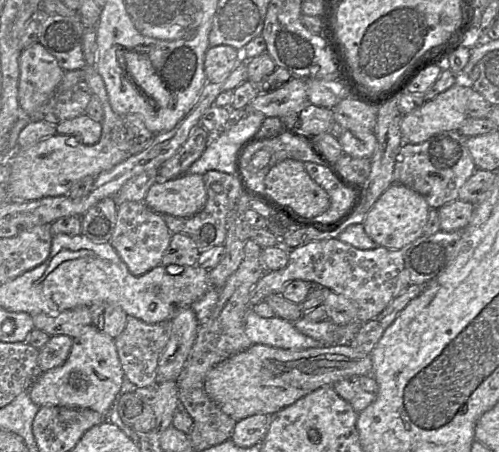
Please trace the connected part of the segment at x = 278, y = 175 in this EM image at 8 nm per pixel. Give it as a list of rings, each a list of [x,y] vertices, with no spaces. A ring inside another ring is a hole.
[[[285,159],[274,165],[264,179],[266,194],[289,205],[299,216],[311,218],[330,206],[328,193],[307,173],[304,162]]]

